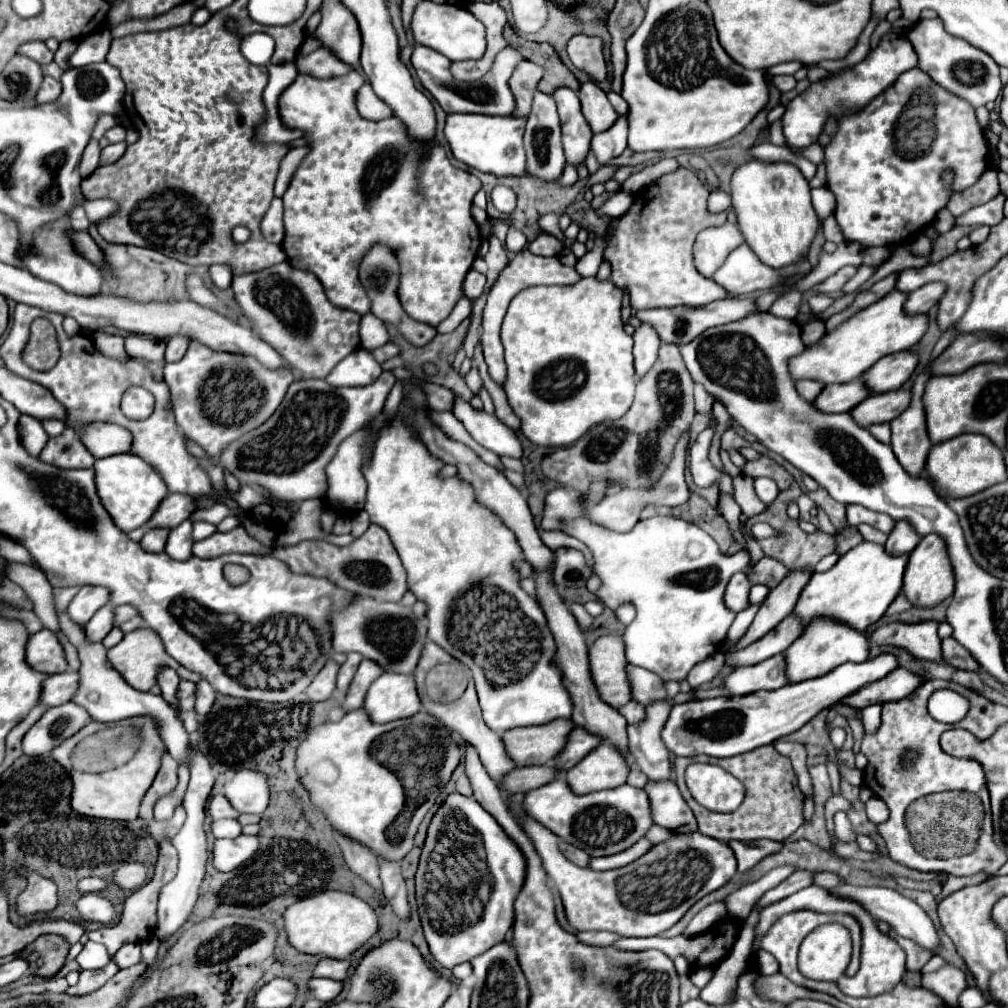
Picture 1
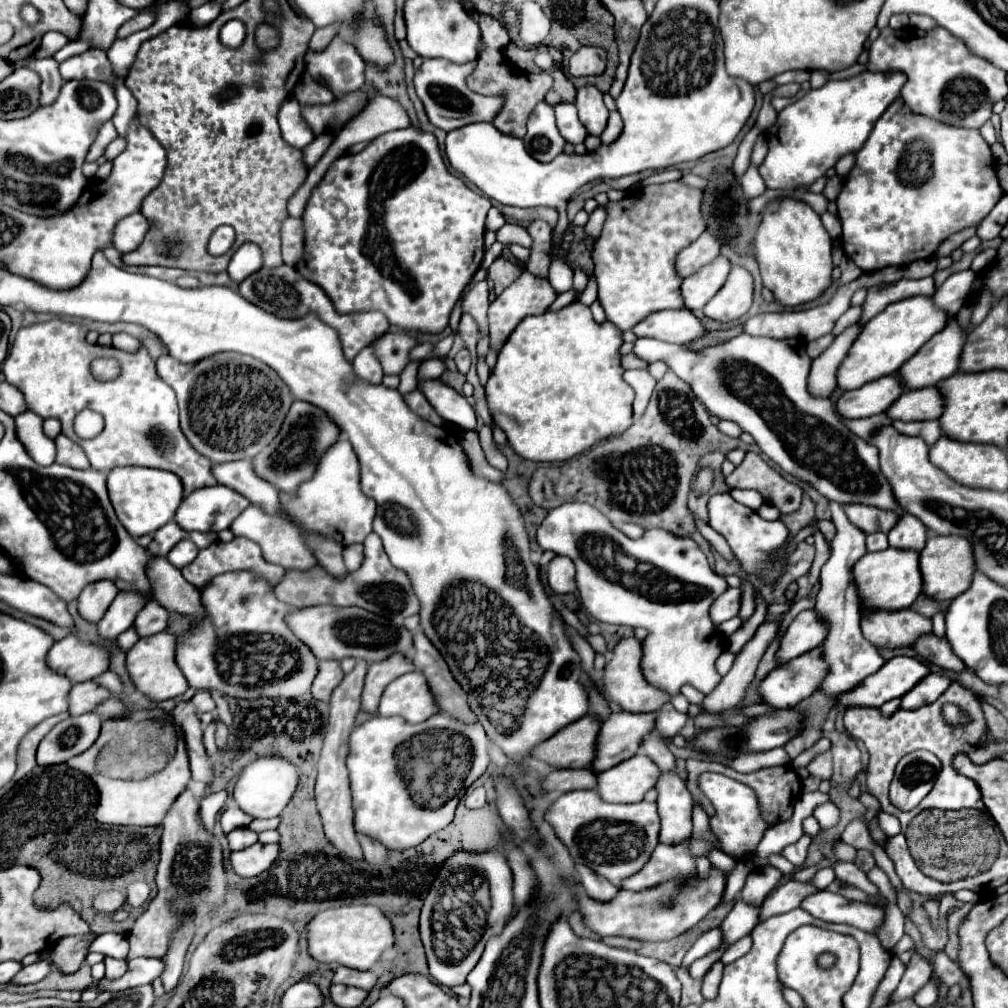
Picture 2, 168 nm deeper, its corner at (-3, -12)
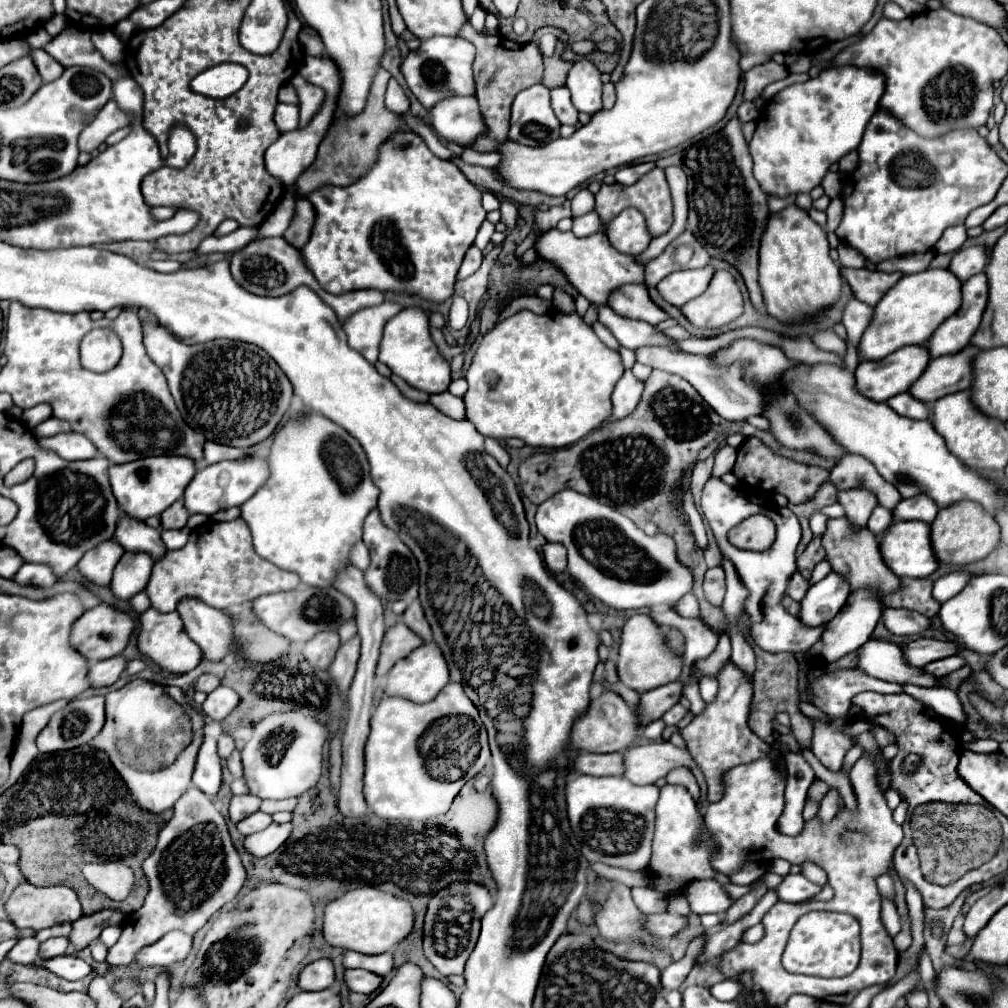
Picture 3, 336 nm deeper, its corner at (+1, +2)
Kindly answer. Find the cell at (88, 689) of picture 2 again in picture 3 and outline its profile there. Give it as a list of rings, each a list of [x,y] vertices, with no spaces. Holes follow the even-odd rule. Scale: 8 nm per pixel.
[[[113,656],[109,660],[93,662],[91,664],[91,670],[89,670],[89,680],[91,680],[93,688],[115,684],[123,676],[127,662],[129,660],[125,656]]]

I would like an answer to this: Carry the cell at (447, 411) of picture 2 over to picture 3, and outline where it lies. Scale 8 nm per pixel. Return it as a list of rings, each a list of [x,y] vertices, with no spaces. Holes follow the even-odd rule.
[[[405,308],[397,316],[387,320],[379,346],[379,362],[387,364],[391,372],[403,378],[407,384],[427,394],[445,392],[447,386],[451,384],[449,360],[441,356],[437,344],[431,340],[429,316],[421,308]]]

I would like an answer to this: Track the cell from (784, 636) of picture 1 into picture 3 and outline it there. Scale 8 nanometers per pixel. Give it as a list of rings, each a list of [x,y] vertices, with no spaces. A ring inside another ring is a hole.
[[[831,572],[821,582],[813,584],[801,602],[801,622],[807,626],[819,626],[833,620],[851,594],[849,580],[843,574]]]

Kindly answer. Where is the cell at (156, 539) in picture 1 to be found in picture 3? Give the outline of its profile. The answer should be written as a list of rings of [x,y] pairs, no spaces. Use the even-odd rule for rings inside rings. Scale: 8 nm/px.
[[[177,500],[161,514],[161,528],[185,528],[189,512],[183,506],[183,500]]]

